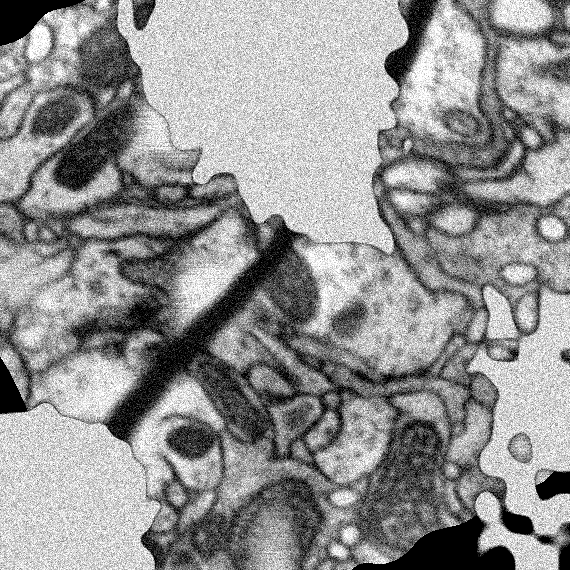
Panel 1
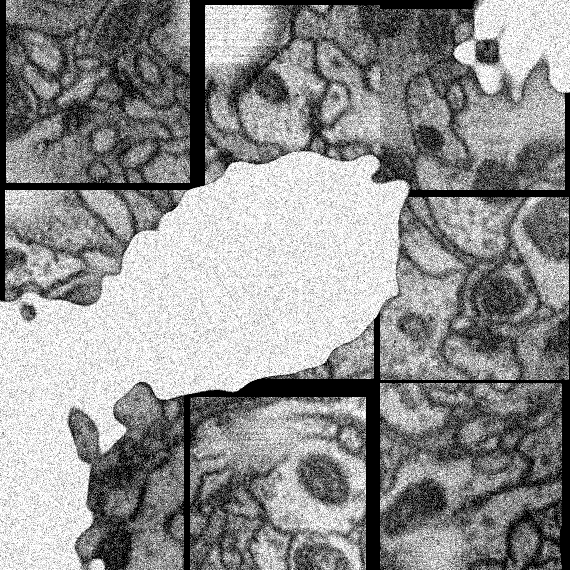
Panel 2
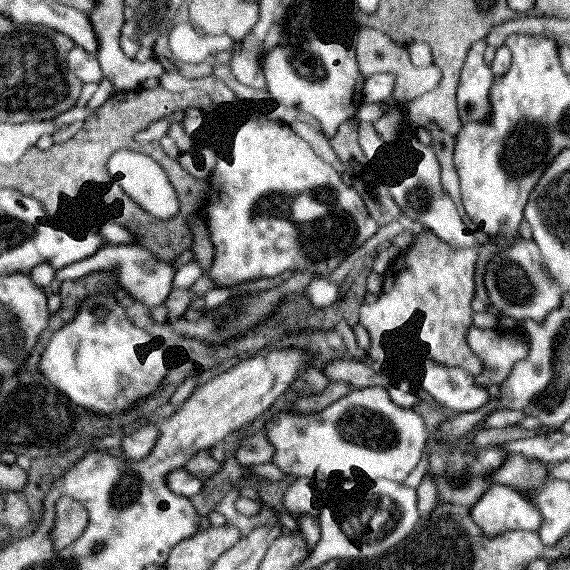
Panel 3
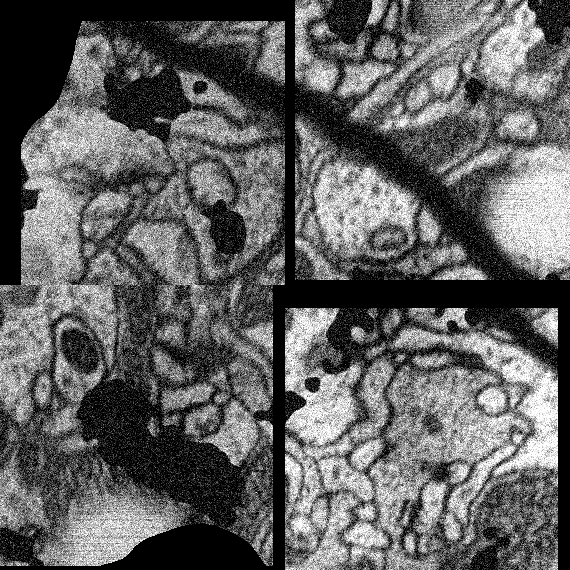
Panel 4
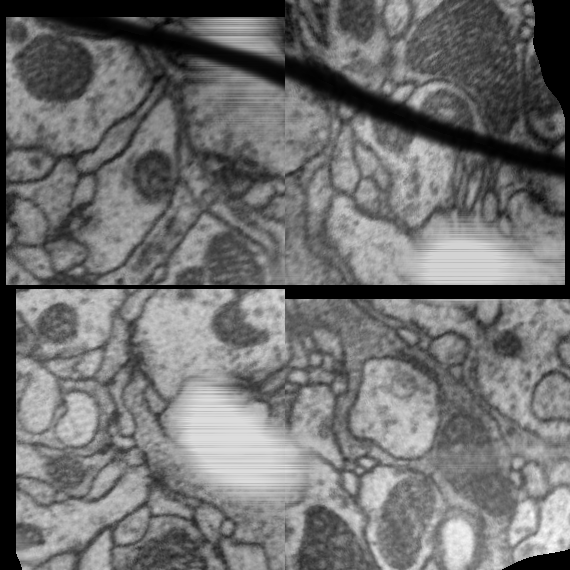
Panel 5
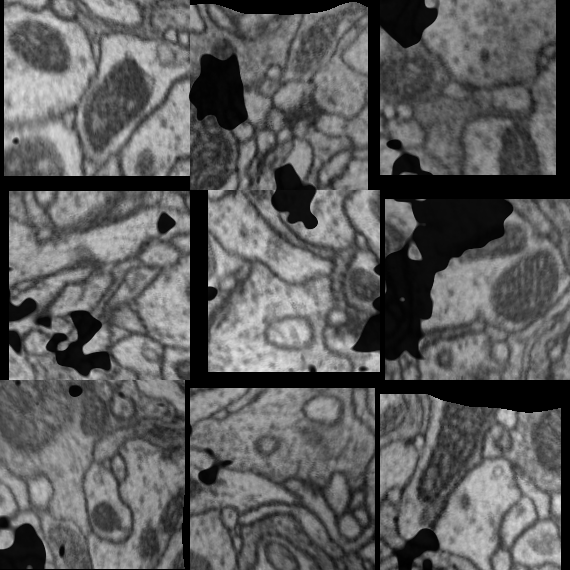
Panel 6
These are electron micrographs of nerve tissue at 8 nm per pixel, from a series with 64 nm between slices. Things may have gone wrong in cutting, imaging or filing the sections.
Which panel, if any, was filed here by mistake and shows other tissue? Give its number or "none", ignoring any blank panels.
none

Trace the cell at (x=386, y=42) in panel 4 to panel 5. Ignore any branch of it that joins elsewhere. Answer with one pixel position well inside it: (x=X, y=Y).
(x=491, y=208)

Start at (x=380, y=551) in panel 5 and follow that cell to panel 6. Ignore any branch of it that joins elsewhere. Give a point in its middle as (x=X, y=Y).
(x=194, y=557)

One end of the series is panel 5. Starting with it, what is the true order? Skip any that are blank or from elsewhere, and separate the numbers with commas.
5, 3, 2, 6, 1, 4

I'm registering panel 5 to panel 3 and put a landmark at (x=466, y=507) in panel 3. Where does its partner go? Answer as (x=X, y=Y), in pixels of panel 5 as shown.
(x=407, y=45)

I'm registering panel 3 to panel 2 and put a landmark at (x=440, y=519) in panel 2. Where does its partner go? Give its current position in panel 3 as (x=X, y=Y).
(x=487, y=489)

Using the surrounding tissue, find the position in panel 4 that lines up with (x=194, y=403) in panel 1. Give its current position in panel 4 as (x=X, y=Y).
(x=102, y=324)

